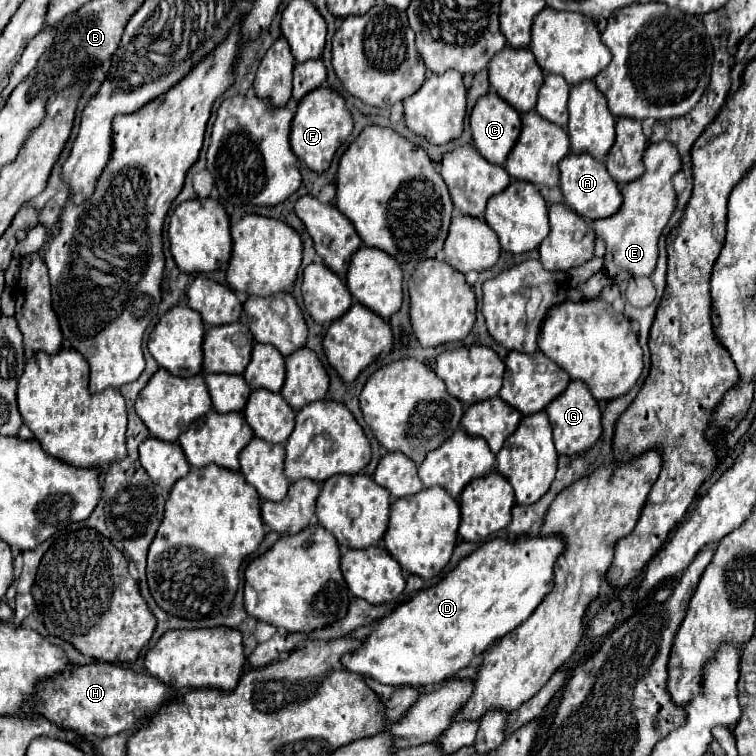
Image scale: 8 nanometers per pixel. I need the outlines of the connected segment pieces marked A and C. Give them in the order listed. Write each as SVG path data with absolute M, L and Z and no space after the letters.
M567 154L567 158L559 164L559 170L561 170L561 192L565 196L565 204L583 218L587 220L607 218L621 208L621 192L615 180L609 176L603 162L595 160L589 154Z
M487 92L477 100L469 124L479 154L493 164L503 164L521 130L517 110L495 92Z

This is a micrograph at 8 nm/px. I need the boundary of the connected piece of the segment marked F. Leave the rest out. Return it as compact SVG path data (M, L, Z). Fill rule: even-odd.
M321 86L317 90L305 94L305 98L297 104L297 112L293 116L293 126L291 126L291 136L289 136L291 150L311 170L323 172L329 168L337 148L351 134L351 130L353 130L353 120L351 120L349 110L345 108L343 96L339 96L331 88Z

